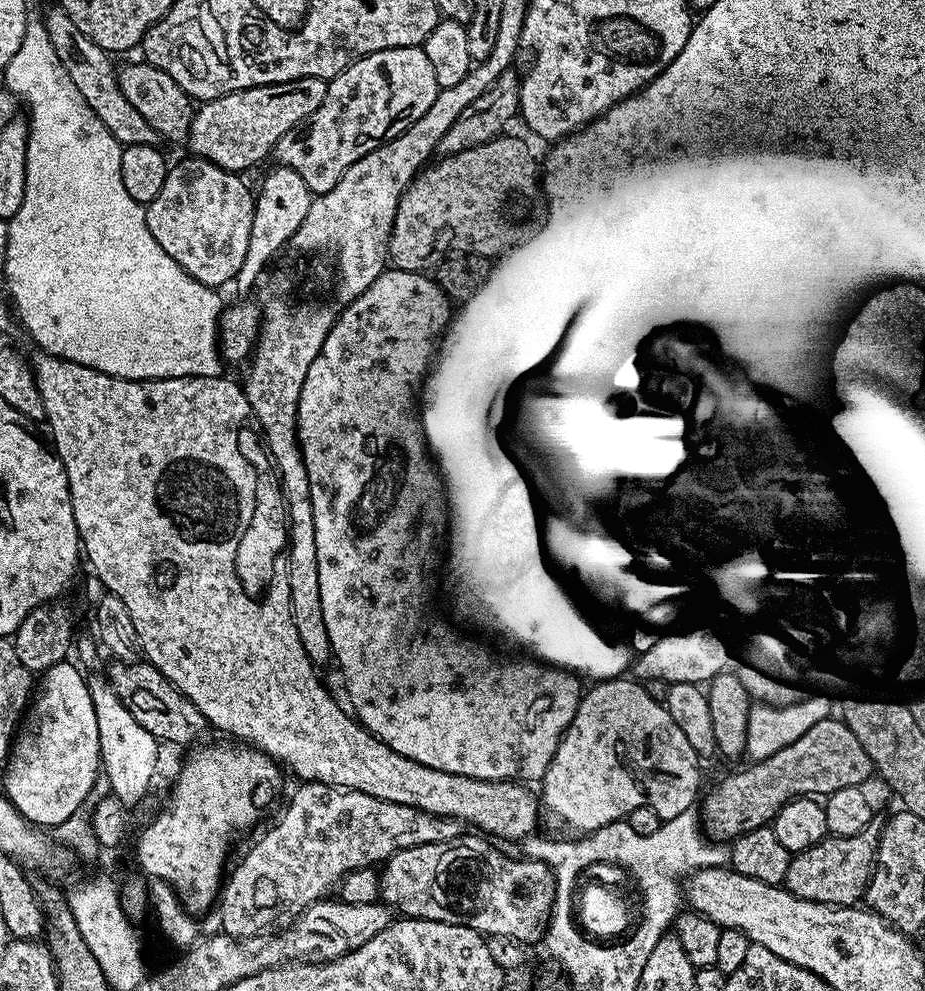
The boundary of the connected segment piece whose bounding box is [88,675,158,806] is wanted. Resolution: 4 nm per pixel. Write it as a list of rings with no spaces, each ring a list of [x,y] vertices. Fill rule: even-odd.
[[[103,675],[88,680],[90,702],[94,702],[94,719],[98,722],[98,746],[103,779],[108,779],[107,791],[126,806],[133,806],[143,798],[156,772],[158,741],[146,726],[138,723],[134,714],[122,702]]]

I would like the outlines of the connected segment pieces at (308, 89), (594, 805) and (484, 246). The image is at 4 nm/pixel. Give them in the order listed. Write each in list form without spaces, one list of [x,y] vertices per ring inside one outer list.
[[[298,78],[294,82],[254,86],[203,101],[193,111],[186,147],[193,157],[214,162],[227,172],[247,173],[247,168],[260,164],[273,155],[278,138],[298,126],[326,98],[328,81],[322,78]]]
[[[608,682],[593,687],[596,689],[581,699],[574,722],[564,733],[556,757],[542,781],[543,807],[556,812],[558,819],[577,828],[580,834],[591,833],[615,820],[625,819],[641,806],[654,810],[661,821],[673,820],[678,814],[689,811],[696,795],[697,800],[701,795],[700,764],[696,761],[696,752],[700,756],[717,755],[714,726],[710,723],[708,698],[703,687],[694,684],[671,685],[667,689],[667,712],[650,693],[635,688],[640,686],[620,683],[624,682]]]
[[[501,134],[495,140],[479,144],[473,148],[467,148],[461,152],[456,152],[452,156],[441,155],[440,161],[429,163],[427,166],[417,172],[415,178],[412,179],[411,184],[405,189],[400,196],[400,201],[396,207],[396,223],[392,225],[392,239],[388,245],[388,260],[393,265],[407,272],[424,272],[429,266],[435,265],[441,258],[458,252],[473,252],[476,256],[483,256],[485,258],[495,258],[500,253],[511,248],[513,244],[517,243],[518,235],[516,231],[520,228],[520,223],[531,214],[536,208],[536,199],[541,199],[542,196],[542,168],[538,163],[538,156],[531,152],[522,141],[516,136],[508,136],[509,134]]]

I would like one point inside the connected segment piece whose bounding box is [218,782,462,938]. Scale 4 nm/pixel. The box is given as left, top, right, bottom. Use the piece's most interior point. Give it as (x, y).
(325, 834)

